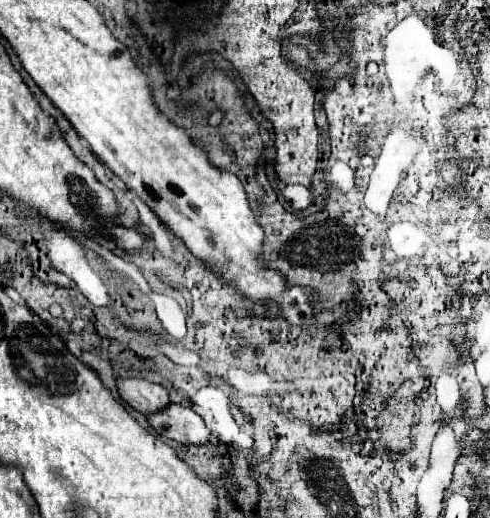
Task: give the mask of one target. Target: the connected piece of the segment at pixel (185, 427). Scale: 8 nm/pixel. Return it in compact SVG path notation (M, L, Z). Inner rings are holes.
M171 404L169 408L149 414L149 424L163 436L181 444L211 444L211 430L205 420L191 408Z

